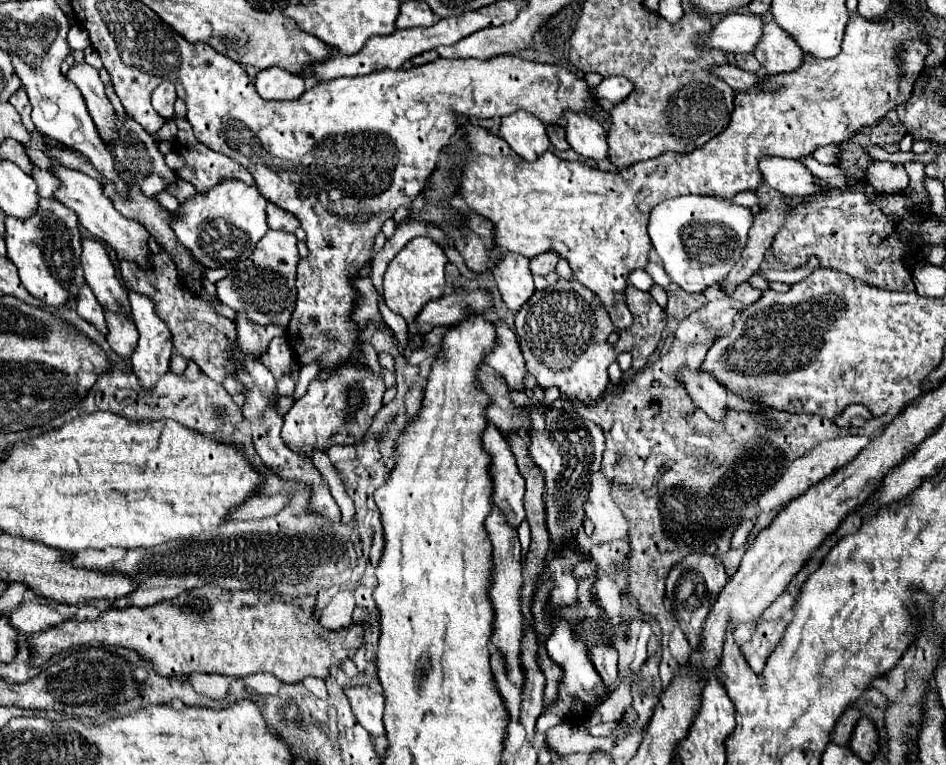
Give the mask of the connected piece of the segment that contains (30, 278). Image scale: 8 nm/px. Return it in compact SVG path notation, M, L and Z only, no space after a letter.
M41 199L39 211L27 221L7 217L7 257L19 269L21 283L47 307L63 307L69 299L77 299L79 289L85 285L81 267L81 229L75 213L57 199Z

